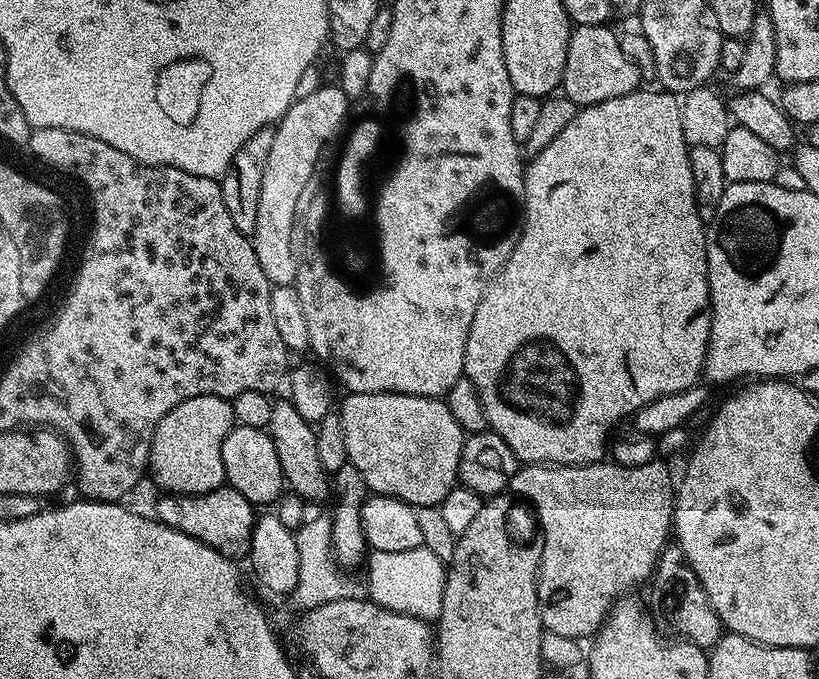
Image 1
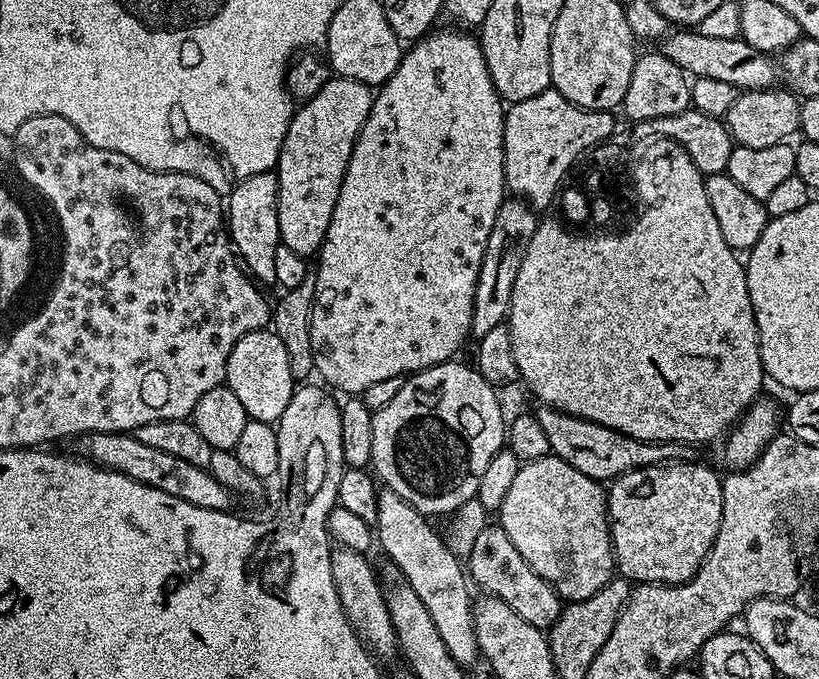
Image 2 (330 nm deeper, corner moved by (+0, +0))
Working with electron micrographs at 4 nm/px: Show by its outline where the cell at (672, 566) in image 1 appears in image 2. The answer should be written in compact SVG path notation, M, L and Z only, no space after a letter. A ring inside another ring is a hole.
M665 462L649 468L635 468L622 474L617 480L607 485L608 493L608 529L612 535L612 555L616 558L616 572L623 579L636 584L685 584L702 566L706 554L712 548L718 534L718 526L722 522L722 483L721 473L707 468L704 464L680 464L681 462Z

